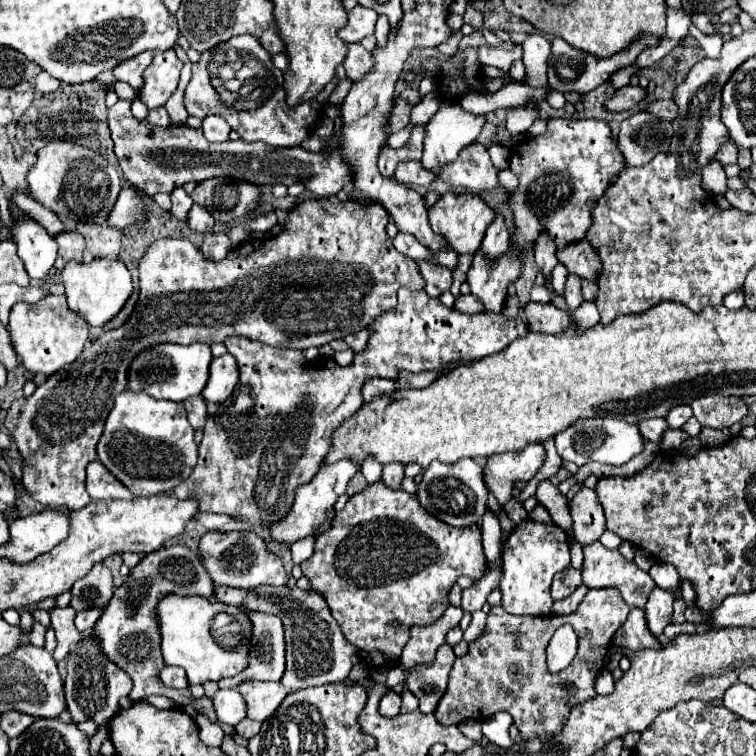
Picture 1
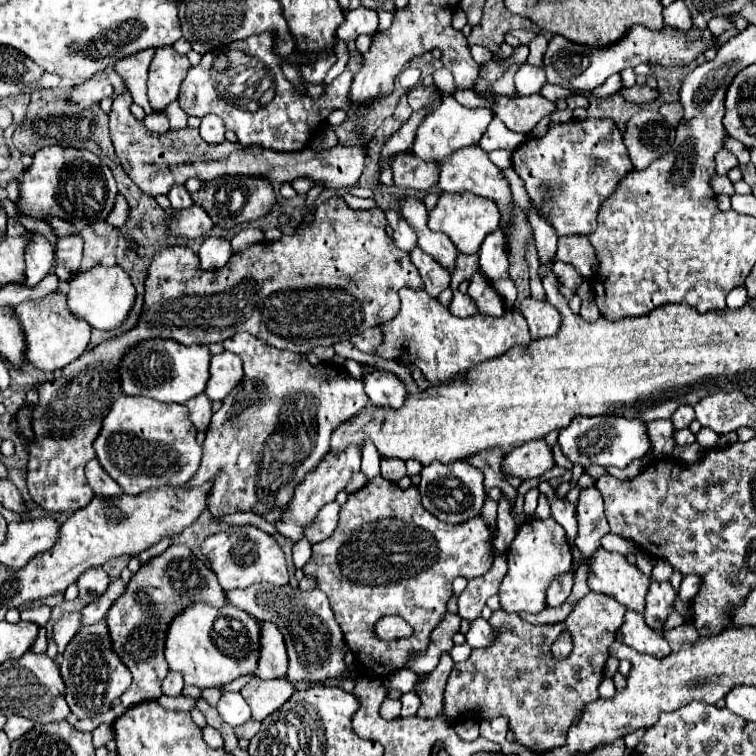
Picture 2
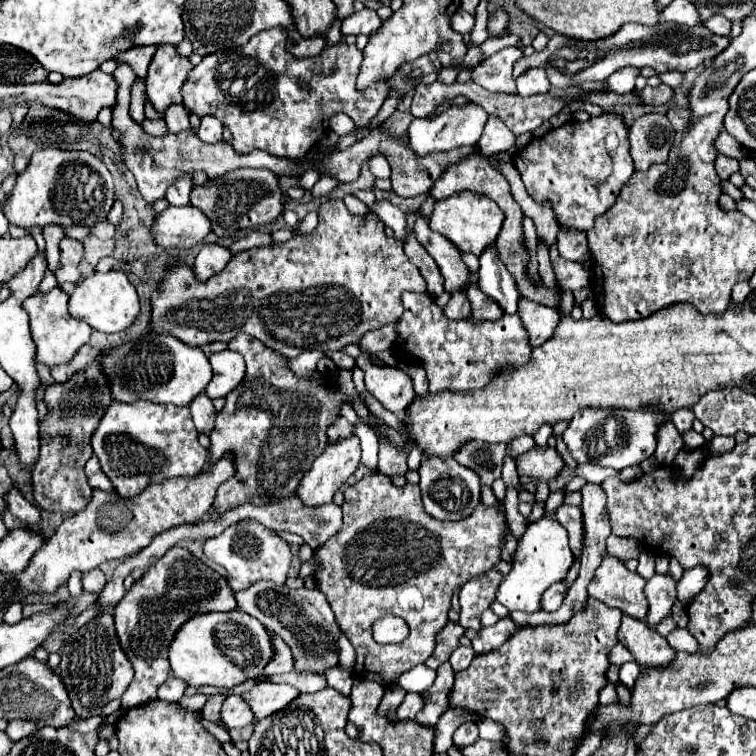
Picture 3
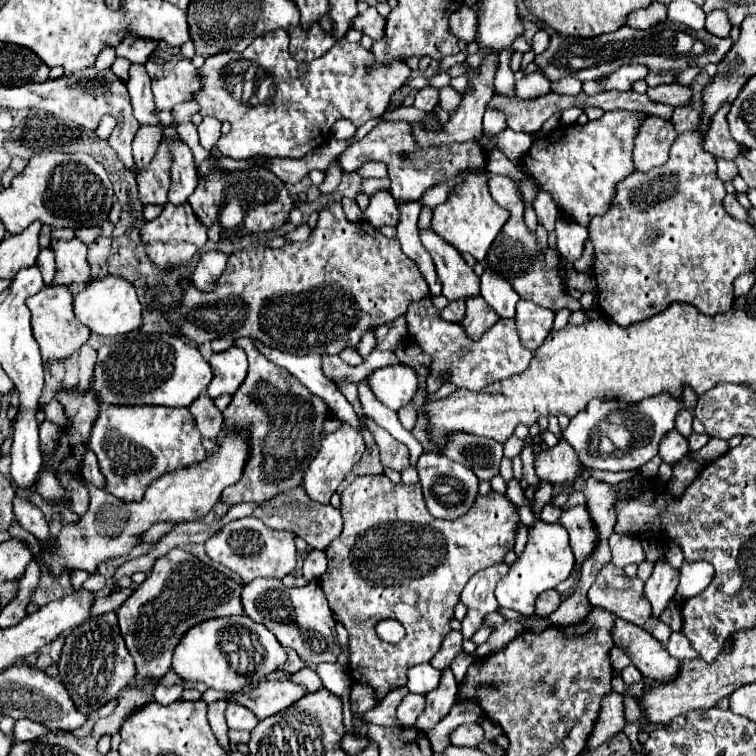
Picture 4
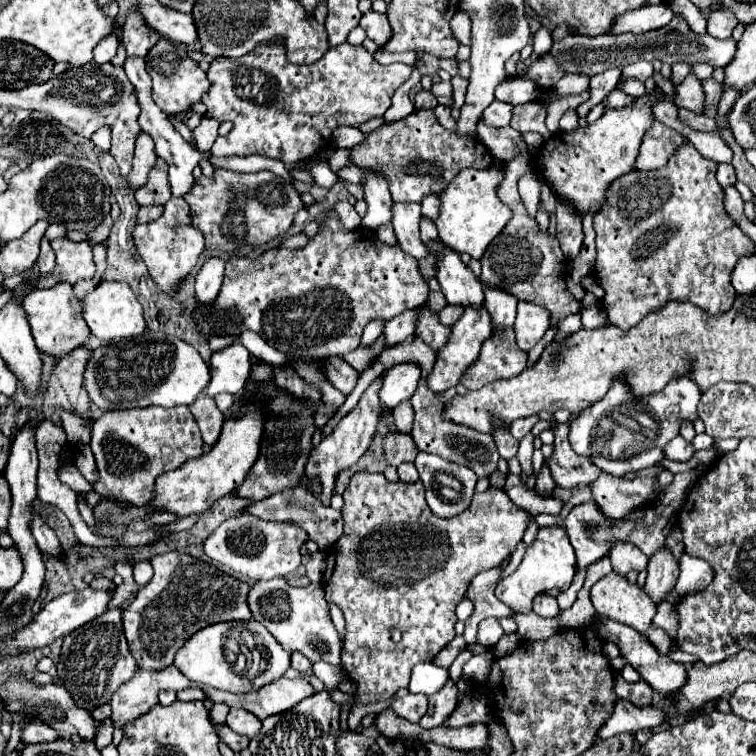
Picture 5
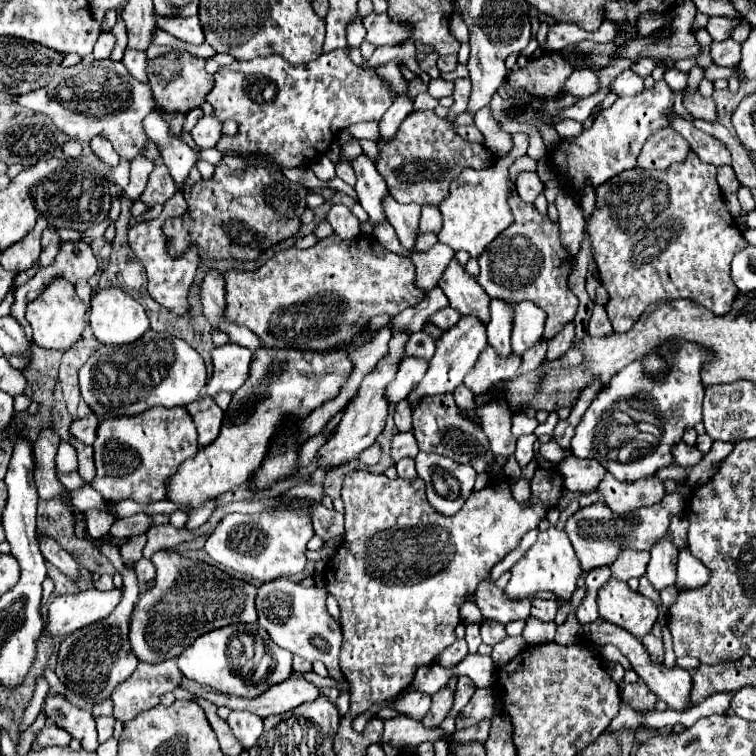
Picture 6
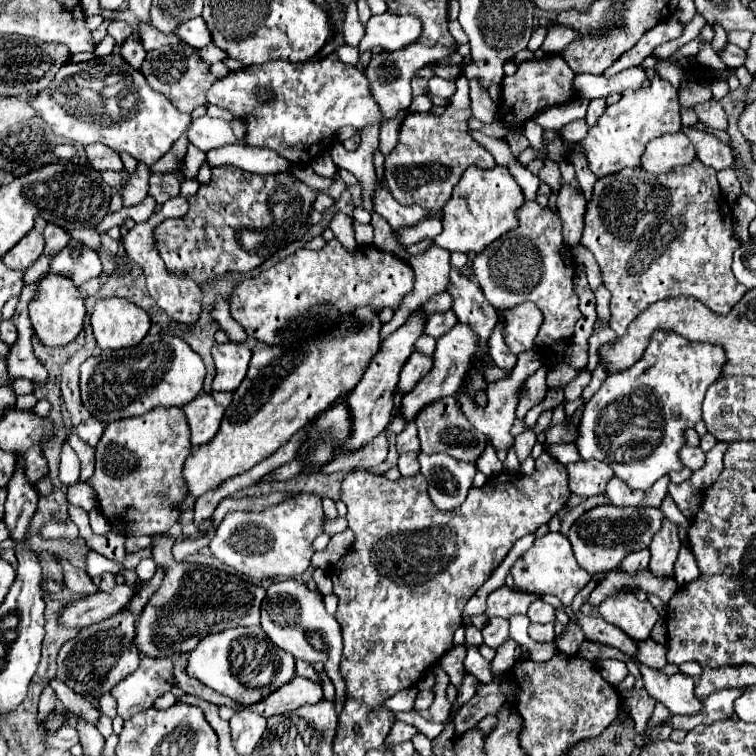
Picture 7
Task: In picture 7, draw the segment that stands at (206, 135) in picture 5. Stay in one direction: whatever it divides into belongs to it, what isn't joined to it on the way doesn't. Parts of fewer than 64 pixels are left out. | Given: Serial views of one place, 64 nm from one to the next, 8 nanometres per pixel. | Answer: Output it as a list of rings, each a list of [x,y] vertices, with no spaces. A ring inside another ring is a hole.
[[[210,116],[196,118],[192,122],[192,126],[188,128],[186,136],[202,152],[210,152],[214,148],[238,142],[232,132],[230,122],[226,122],[222,118],[210,118]]]

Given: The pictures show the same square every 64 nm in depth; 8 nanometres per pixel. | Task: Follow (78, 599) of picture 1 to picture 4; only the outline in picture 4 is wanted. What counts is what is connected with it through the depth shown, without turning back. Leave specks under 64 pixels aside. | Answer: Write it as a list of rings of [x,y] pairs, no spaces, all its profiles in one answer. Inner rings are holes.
[[[96,572],[96,574],[92,574],[92,576],[84,582],[84,588],[86,588],[86,590],[92,590],[92,592],[98,592],[98,590],[106,588],[106,578]]]

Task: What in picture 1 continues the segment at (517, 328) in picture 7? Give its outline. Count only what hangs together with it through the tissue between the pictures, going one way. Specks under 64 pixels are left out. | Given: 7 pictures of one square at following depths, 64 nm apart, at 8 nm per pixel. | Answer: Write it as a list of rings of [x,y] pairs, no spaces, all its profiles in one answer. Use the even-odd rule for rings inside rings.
[[[528,302],[524,306],[524,314],[528,320],[528,328],[532,332],[542,332],[542,334],[560,334],[572,324],[572,316],[568,312],[558,310],[554,304],[538,304],[538,302]]]

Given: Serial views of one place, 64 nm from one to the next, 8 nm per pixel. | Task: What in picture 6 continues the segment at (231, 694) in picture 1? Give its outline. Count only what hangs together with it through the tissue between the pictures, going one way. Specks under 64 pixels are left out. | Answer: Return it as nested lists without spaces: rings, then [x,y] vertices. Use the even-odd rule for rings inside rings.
[[[230,712],[228,726],[242,744],[242,750],[250,750],[262,734],[262,718],[248,712]]]

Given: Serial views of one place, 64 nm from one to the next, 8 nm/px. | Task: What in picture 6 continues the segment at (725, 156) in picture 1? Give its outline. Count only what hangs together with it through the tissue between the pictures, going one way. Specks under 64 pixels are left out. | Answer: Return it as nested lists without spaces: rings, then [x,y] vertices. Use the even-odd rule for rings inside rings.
[[[720,166],[718,168],[718,184],[720,184],[724,196],[730,196],[730,194],[736,194],[738,192],[740,182],[738,182],[732,166]]]

